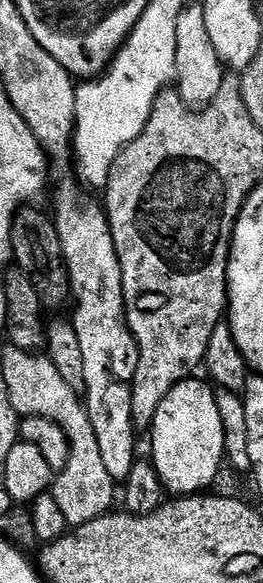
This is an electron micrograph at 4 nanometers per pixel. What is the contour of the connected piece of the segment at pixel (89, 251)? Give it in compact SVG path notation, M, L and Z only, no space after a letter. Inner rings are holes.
M72 178L70 179L65 179L58 185L53 207L57 210L55 222L59 241L63 245L65 264L69 270L71 299L74 304L77 302L71 322L79 341L79 353L83 357L83 381L85 382L83 402L91 417L91 429L95 429L95 441L99 441L99 454L103 456L103 466L106 467L107 473L111 473L114 481L123 481L131 473L138 452L136 453L137 443L133 440L135 434L133 388L126 380L125 383L121 380L121 375L132 376L137 367L137 342L133 340L133 334L129 332L129 324L125 321L123 281L119 269L119 257L115 253L115 241L109 232L109 216L98 204L96 207L95 204L89 203L84 207L81 204L82 188Z

